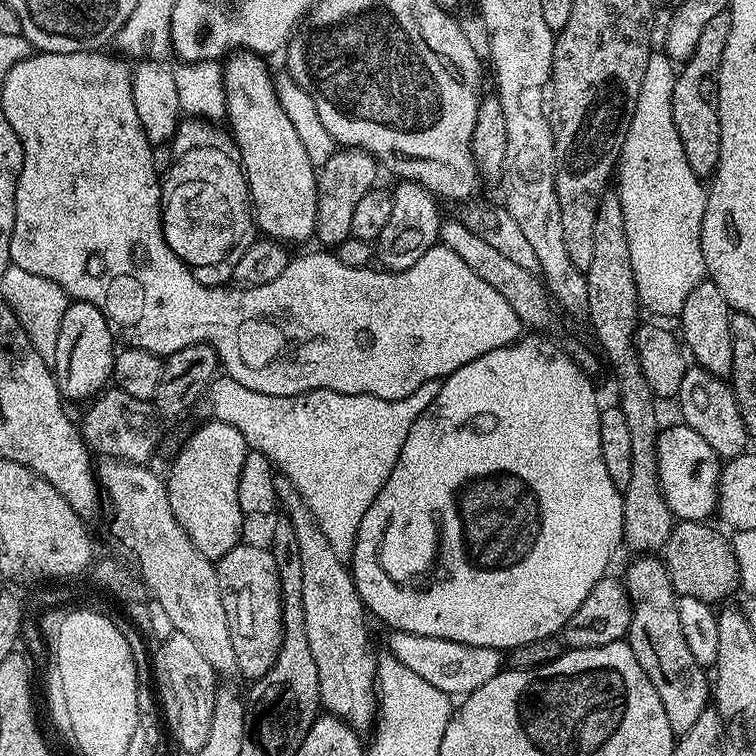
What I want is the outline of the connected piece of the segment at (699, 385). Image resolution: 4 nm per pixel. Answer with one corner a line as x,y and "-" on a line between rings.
689,366
682,378
679,419
695,430
722,458
740,456
749,447
750,437
746,430
746,422
742,422
742,414
738,410
736,395
732,393
727,379
710,374
704,368

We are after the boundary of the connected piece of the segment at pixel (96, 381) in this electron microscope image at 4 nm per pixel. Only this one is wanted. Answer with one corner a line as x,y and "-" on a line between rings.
72,300
62,317
62,327
58,329
58,350
51,365
56,385
65,401
88,402
105,391
106,385
111,381
112,367
116,361
112,344
114,345
114,333
102,310
90,302

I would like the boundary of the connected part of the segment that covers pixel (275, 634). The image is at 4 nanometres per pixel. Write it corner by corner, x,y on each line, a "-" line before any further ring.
241,542
230,550
230,554
215,561
218,574
218,590
222,594
222,606
226,606
226,618
230,622
230,642
234,642
234,654
238,657
238,673
248,682
261,680
278,658
278,650
283,640
283,614
280,605
278,566
275,565
269,549
256,544

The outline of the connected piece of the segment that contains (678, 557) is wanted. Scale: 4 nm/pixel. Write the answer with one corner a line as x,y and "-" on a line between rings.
699,520
673,523
670,538
662,550
662,559
677,597
698,598
716,606
724,602
719,600
726,599
732,591
740,588
740,571
731,543
723,540
710,525

